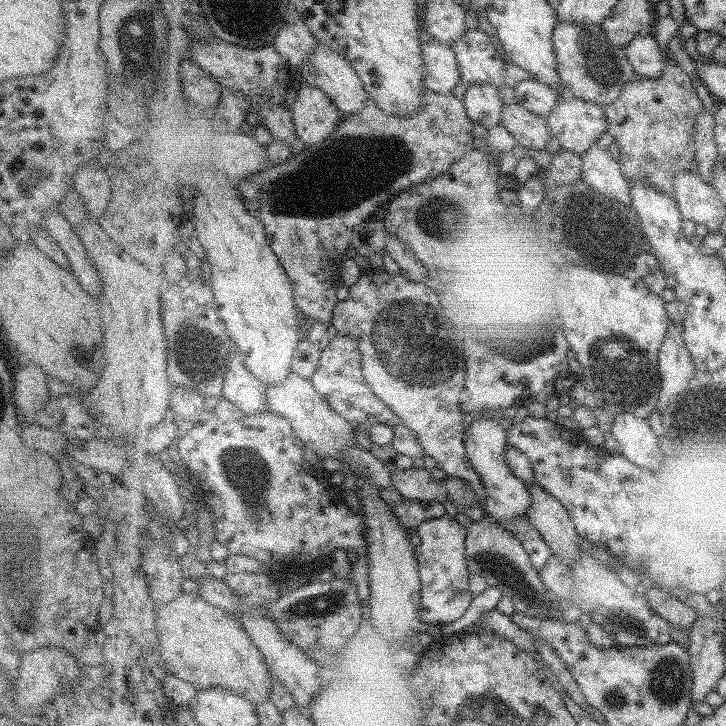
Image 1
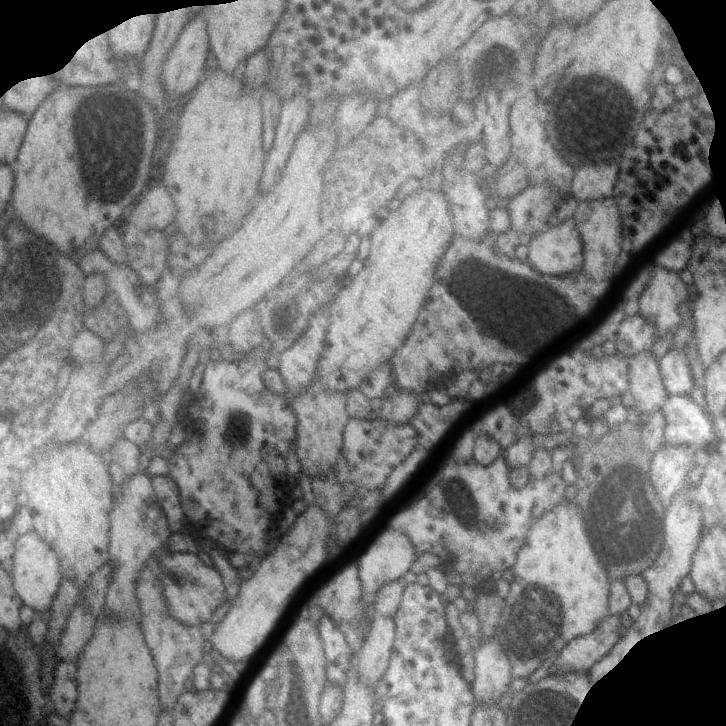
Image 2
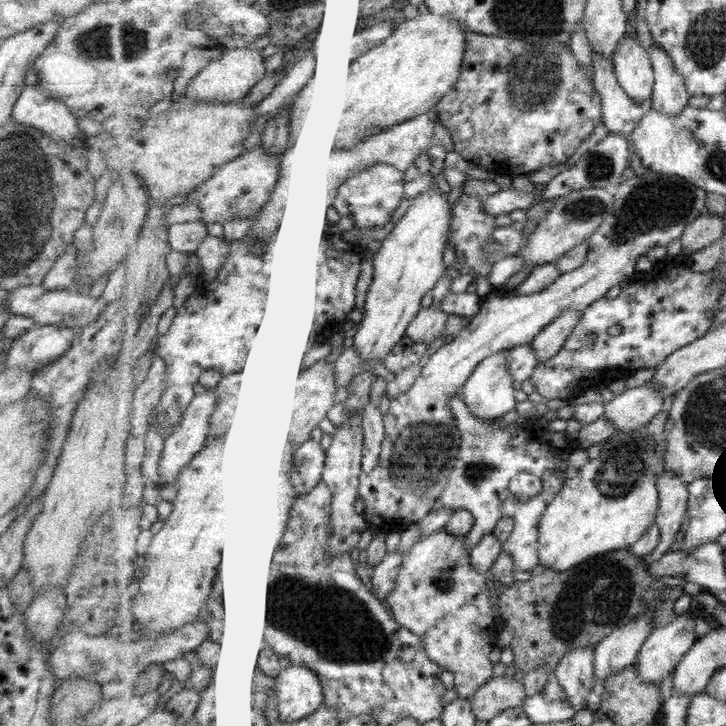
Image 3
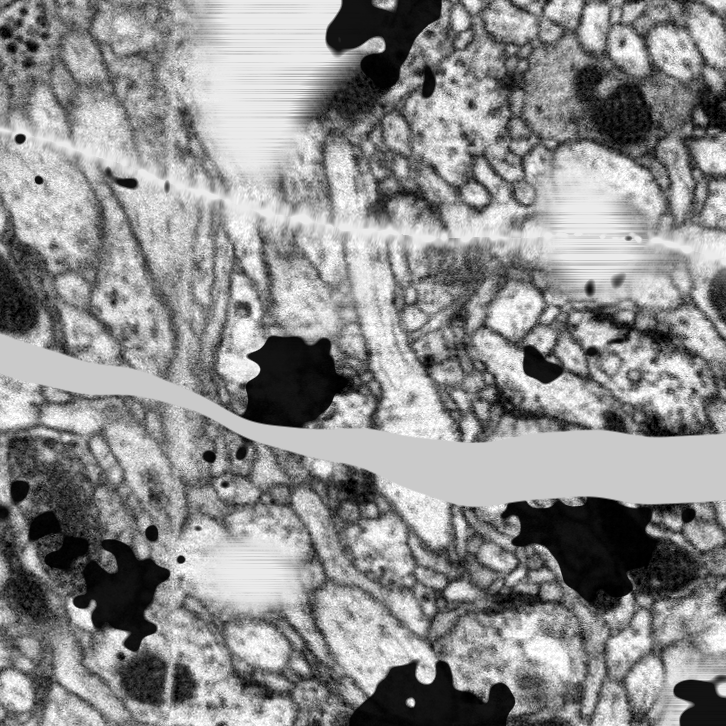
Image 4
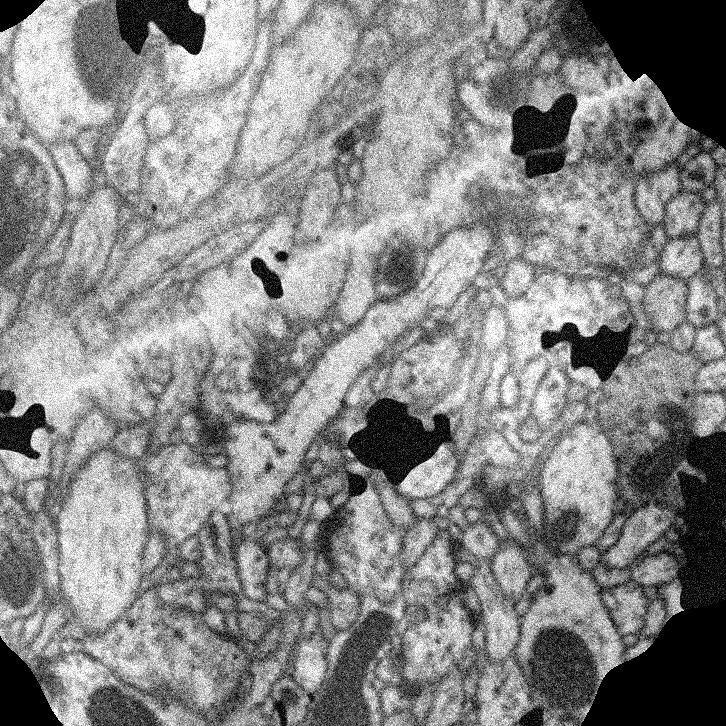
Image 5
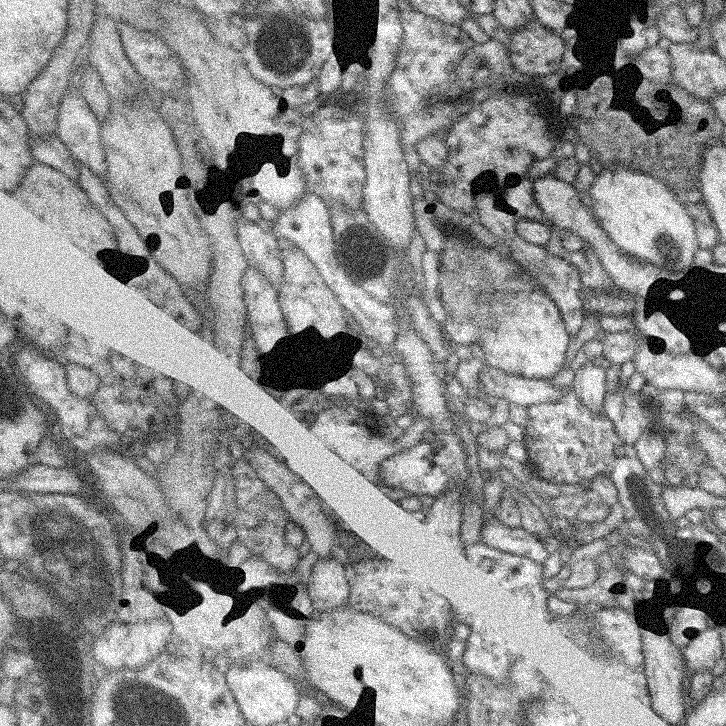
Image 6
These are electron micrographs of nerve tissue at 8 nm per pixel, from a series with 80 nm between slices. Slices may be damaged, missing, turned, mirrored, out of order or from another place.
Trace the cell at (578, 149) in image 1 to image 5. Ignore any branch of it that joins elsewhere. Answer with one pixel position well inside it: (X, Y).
(709, 347)

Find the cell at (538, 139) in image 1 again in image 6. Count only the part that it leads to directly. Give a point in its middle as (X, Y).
(536, 50)

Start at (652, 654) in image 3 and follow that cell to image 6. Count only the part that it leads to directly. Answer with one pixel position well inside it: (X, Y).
(705, 75)

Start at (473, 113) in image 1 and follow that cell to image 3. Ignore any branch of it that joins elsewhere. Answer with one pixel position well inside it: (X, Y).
(459, 720)

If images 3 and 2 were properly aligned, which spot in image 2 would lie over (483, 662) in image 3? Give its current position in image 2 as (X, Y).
(609, 382)

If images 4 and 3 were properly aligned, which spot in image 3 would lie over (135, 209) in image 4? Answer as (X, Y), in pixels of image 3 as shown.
(61, 481)

